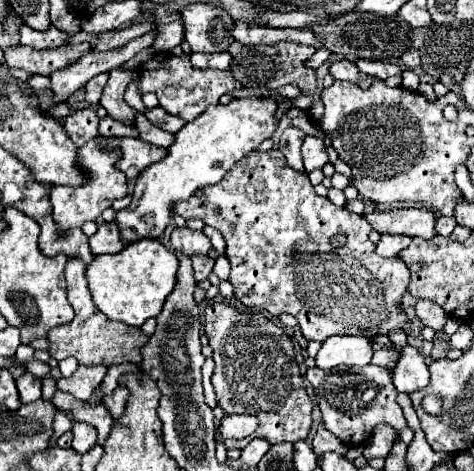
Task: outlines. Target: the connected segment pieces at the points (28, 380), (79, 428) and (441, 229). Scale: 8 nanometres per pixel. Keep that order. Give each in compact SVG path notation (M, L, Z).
M23 374L15 380L17 384L17 390L19 390L19 398L21 398L21 404L29 404L29 402L35 402L41 398L41 380L33 374Z
M75 422L71 432L73 432L73 450L79 454L85 454L97 444L97 430L91 424Z
M437 216L437 222L435 222L435 234L441 234L441 236L449 236L451 230L457 226L457 222L453 218L447 218L447 216Z

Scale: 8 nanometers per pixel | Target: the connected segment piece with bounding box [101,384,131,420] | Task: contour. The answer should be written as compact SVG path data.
M117 386L111 394L107 394L103 398L103 406L107 408L107 412L113 416L113 420L121 420L123 412L125 412L125 406L127 406L127 400L129 400L129 388L127 386Z

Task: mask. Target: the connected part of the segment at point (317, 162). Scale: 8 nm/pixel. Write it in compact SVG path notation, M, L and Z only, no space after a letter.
M305 136L305 142L303 142L303 162L305 162L305 170L307 172L311 172L315 168L321 168L321 166L325 166L329 162L321 138Z

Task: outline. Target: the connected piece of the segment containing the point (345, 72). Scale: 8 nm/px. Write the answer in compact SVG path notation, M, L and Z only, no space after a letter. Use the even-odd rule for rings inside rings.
M337 60L337 62L331 62L331 66L329 66L329 74L333 76L333 78L337 78L337 80L349 80L349 82L355 82L357 86L361 86L361 88L367 88L367 86L371 86L375 80L377 80L377 76L369 76L369 74L363 74L353 62L349 62L349 60Z

